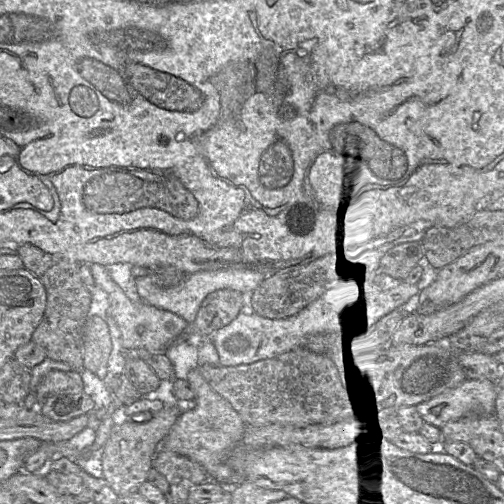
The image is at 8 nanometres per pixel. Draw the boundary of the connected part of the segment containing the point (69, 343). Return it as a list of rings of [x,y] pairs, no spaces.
[[[31,244],[19,245],[17,247],[17,254],[22,259],[23,267],[28,269],[43,283],[47,296],[43,318],[34,330],[31,341],[45,348],[47,358],[65,362],[71,366],[72,370],[79,371],[81,374],[83,369],[83,329],[89,317],[92,301],[91,292],[83,283],[79,274],[79,264],[86,263],[78,263],[74,260],[53,255]]]

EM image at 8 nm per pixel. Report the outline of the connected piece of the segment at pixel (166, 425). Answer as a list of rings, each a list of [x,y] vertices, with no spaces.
[[[180,406],[164,407],[147,422],[128,420],[114,426],[107,443],[100,451],[100,459],[102,478],[118,497],[138,491],[147,480],[148,471],[152,468],[153,458],[158,451],[158,443],[168,434],[182,411]]]

